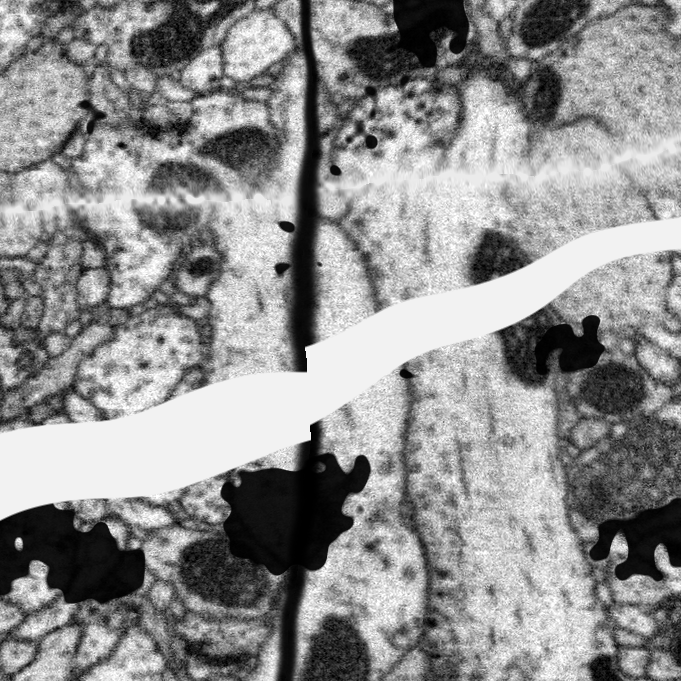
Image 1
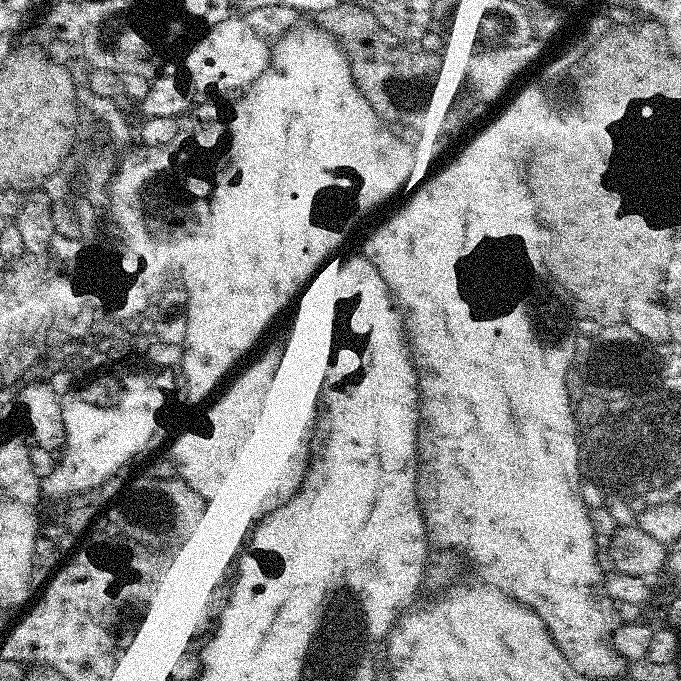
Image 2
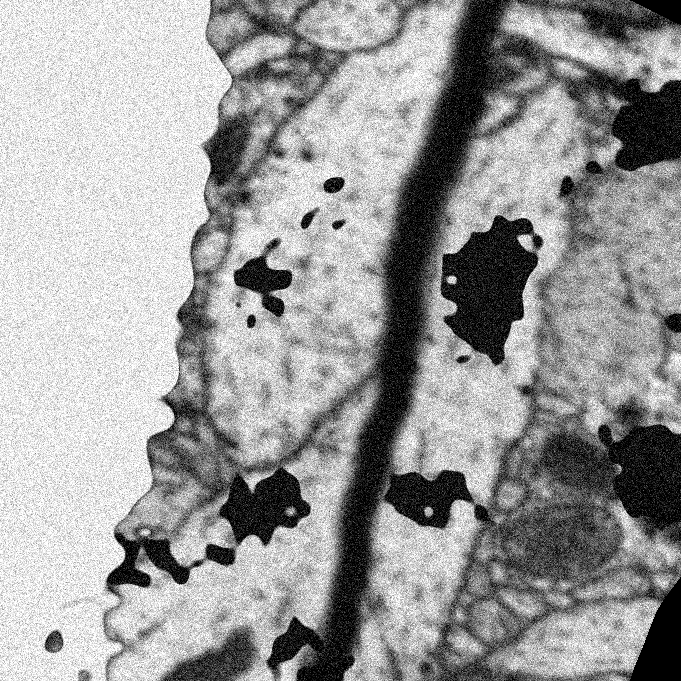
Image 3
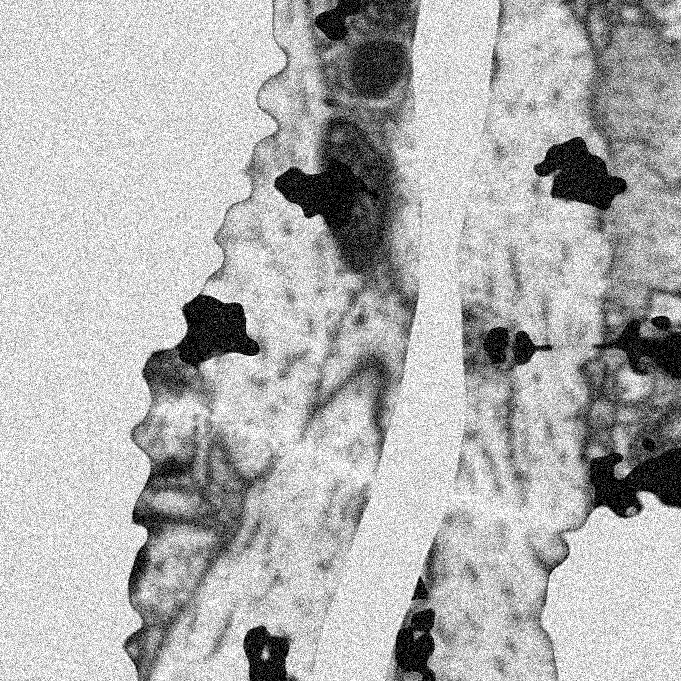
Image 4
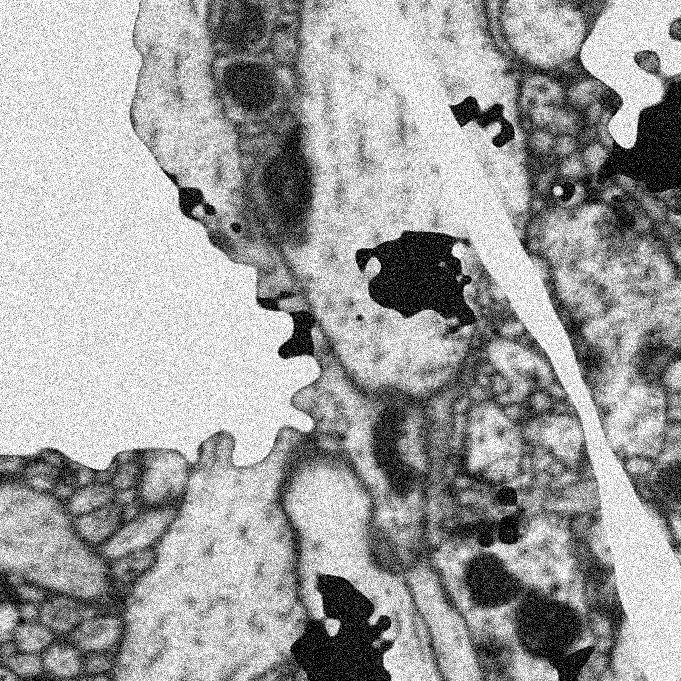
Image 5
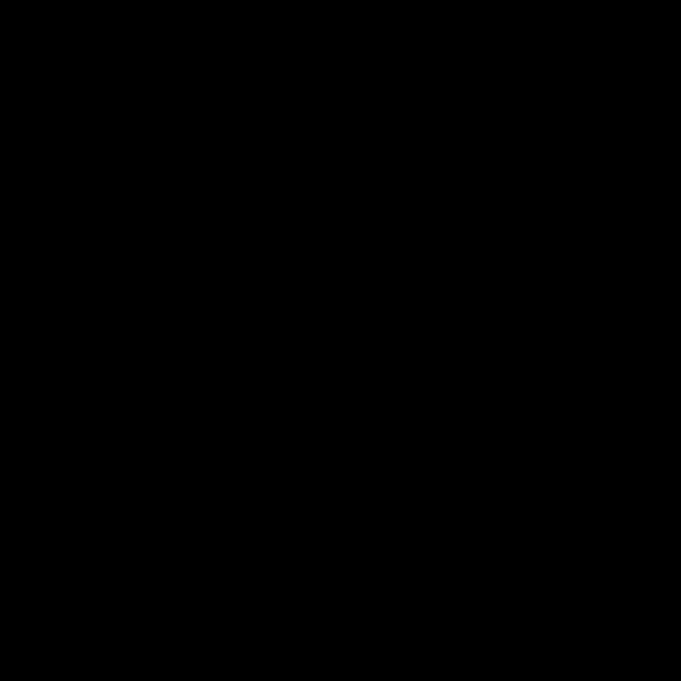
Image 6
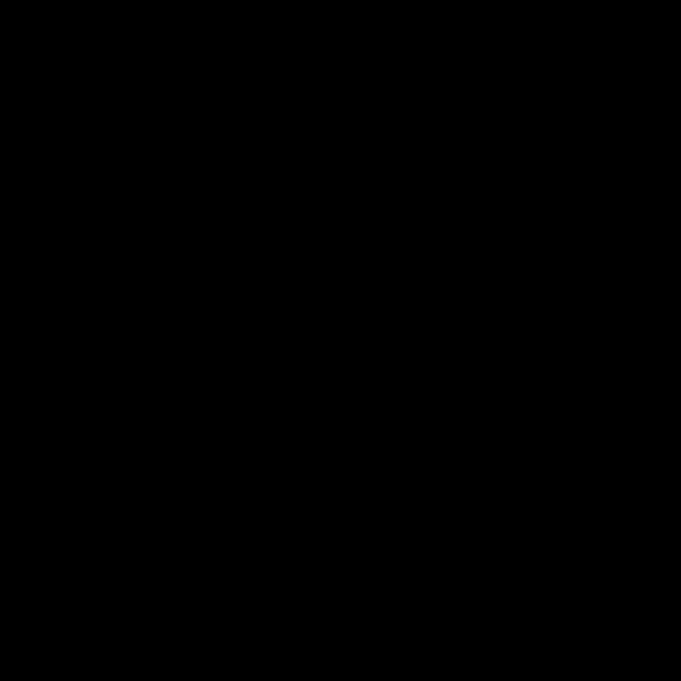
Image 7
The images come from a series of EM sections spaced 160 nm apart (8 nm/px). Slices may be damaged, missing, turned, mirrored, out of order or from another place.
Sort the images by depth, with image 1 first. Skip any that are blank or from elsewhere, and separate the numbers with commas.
1, 2, 3, 4, 5

